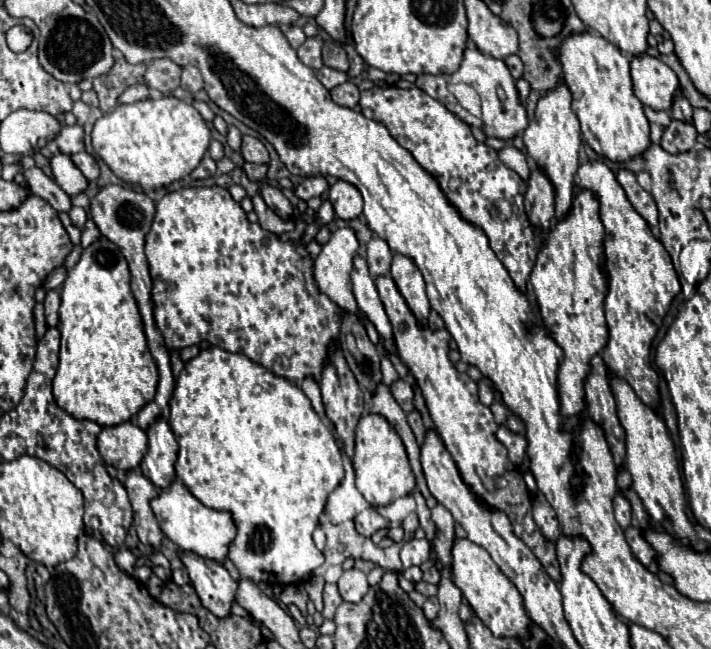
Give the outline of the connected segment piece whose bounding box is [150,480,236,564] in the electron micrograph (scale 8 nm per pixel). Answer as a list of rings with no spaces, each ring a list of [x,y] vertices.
[[[174,480],[168,488],[162,488],[156,498],[150,500],[150,506],[156,514],[156,520],[162,528],[162,532],[180,548],[186,552],[196,552],[204,558],[212,558],[216,562],[224,562],[228,554],[228,544],[232,542],[232,536],[236,536],[236,526],[232,524],[232,516],[228,512],[218,512],[212,508],[206,508],[196,500],[188,488],[180,480]]]

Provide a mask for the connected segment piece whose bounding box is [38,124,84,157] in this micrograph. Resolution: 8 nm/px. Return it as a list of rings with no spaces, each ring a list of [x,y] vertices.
[[[78,124],[73,126],[63,125],[60,134],[45,147],[39,148],[39,152],[50,157],[58,152],[74,154],[84,150],[84,130]]]

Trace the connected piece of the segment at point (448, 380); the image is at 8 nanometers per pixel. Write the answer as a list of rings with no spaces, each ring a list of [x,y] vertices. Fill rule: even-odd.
[[[390,276],[376,278],[376,288],[380,294],[380,300],[386,308],[386,314],[390,318],[392,330],[394,330],[394,342],[398,348],[398,356],[408,366],[410,374],[416,380],[416,386],[420,388],[426,408],[434,420],[436,432],[442,438],[446,450],[452,454],[454,462],[458,464],[458,470],[466,484],[470,484],[472,492],[480,496],[486,504],[494,506],[496,510],[504,512],[512,526],[514,534],[526,542],[526,546],[534,552],[534,556],[540,560],[544,570],[552,580],[560,580],[560,564],[556,560],[556,548],[554,542],[546,540],[540,530],[536,528],[532,520],[532,504],[530,504],[530,492],[522,482],[522,476],[518,474],[516,466],[508,460],[506,448],[496,440],[494,432],[498,430],[492,412],[488,406],[480,404],[476,384],[470,380],[468,374],[456,372],[454,364],[448,358],[448,340],[450,334],[446,330],[428,330],[424,328],[412,310],[408,308],[406,300],[402,298],[400,290],[396,288],[394,280]],[[526,500],[528,500],[528,526],[526,526]]]

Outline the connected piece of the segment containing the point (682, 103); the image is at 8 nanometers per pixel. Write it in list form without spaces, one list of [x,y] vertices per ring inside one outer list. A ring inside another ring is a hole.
[[[678,94],[674,104],[672,104],[672,118],[680,120],[680,122],[686,122],[686,124],[694,122],[692,120],[692,106],[690,106],[690,102],[682,94]]]

